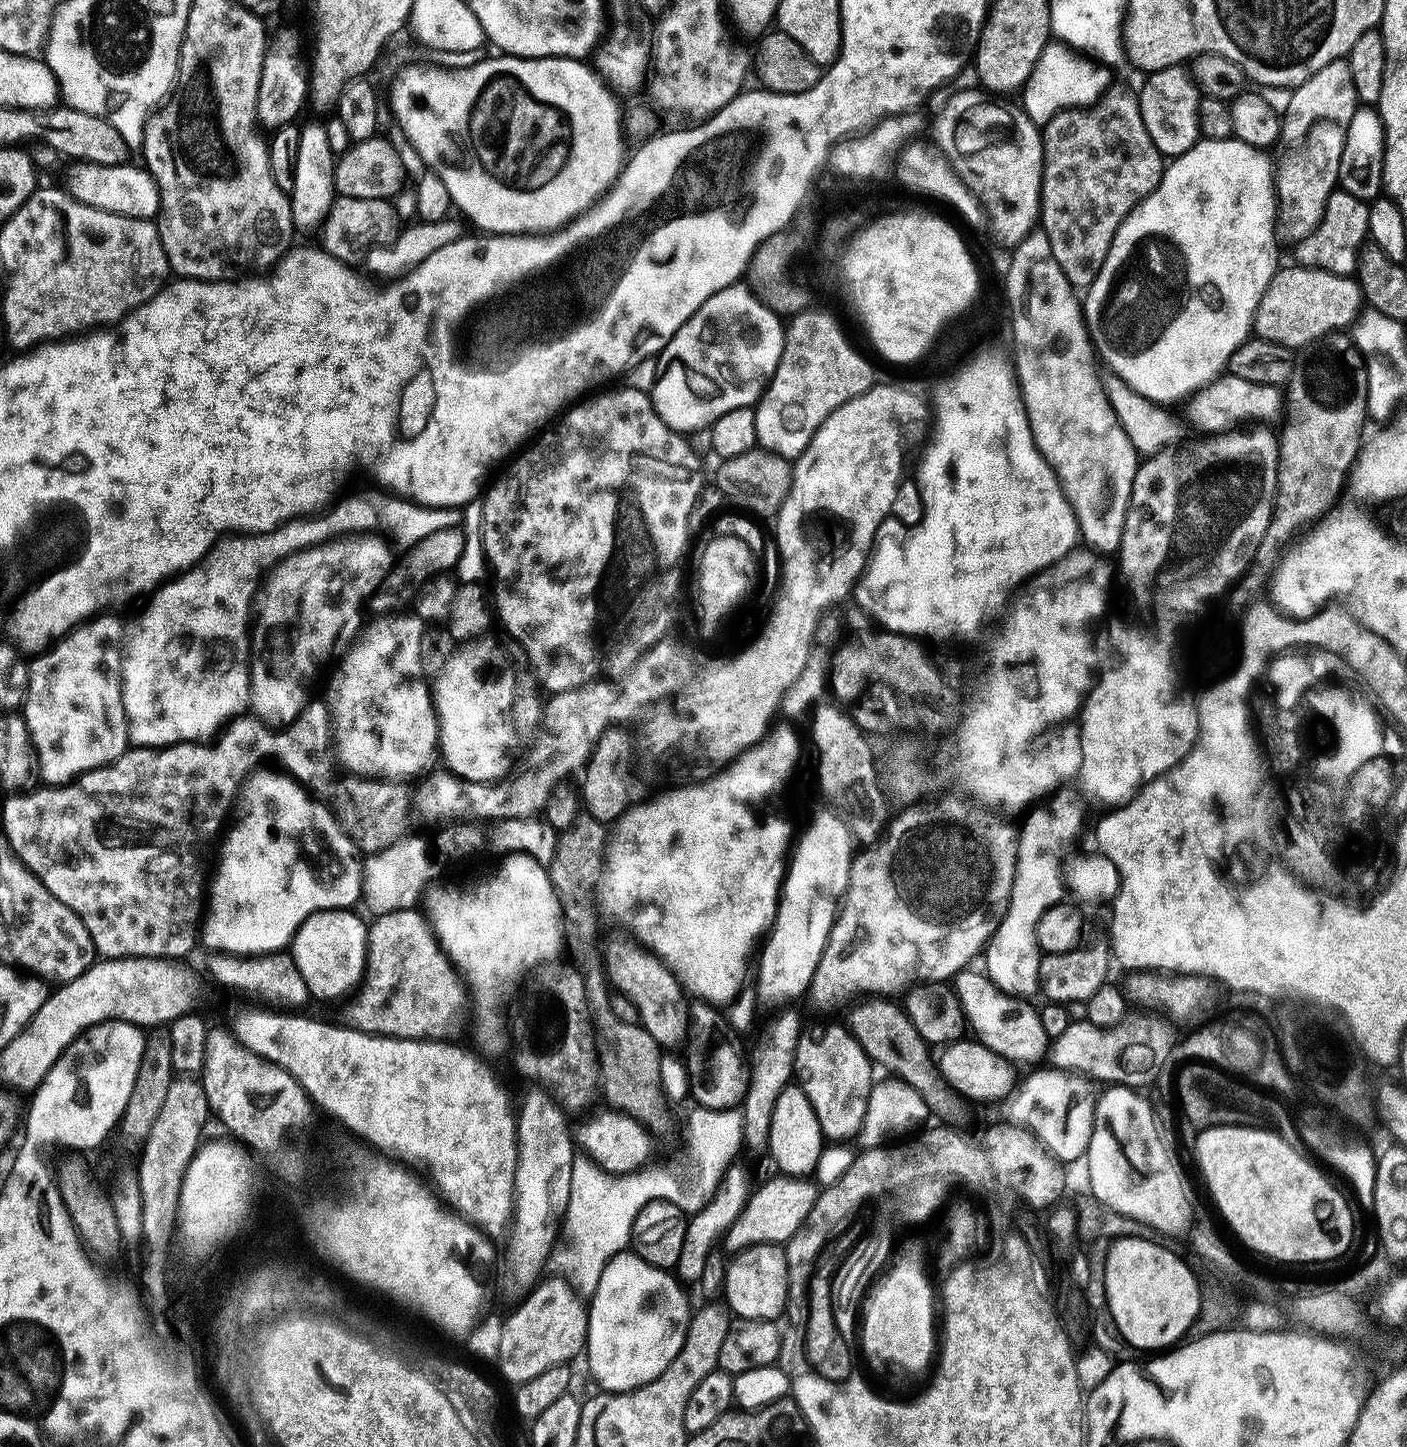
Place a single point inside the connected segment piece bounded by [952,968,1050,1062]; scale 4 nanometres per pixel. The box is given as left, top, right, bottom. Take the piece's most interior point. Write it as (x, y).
(1014, 1036)

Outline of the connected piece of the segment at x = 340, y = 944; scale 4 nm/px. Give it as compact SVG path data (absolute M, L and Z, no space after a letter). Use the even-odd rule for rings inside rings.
M342 908L315 912L292 937L290 955L306 982L309 997L336 1000L339 996L347 997L359 985L368 955L368 928L354 913Z

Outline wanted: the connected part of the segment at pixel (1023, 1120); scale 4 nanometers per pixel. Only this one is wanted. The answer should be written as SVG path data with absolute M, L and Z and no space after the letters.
M1051 1071L1032 1072L1025 1078L1024 1085L1015 1089L1014 1095L1007 1101L1008 1116L1012 1119L1009 1121L1030 1132L1057 1160L1067 1162L1079 1156L1081 1159L1088 1150L1092 1119L1096 1113L1093 1085L1079 1074Z

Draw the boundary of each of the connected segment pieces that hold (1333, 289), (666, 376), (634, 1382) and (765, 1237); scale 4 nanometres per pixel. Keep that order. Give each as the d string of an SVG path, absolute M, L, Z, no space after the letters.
M1281 267L1262 294L1254 321L1254 332L1259 339L1301 350L1355 325L1362 311L1362 293L1352 276L1339 276L1321 268L1295 267Z
M737 282L730 285L728 288L722 289L720 292L716 292L675 332L674 335L672 335L668 345L659 352L658 360L662 365L662 371L657 375L656 385L653 386L650 393L652 409L666 422L666 426L670 426L674 431L693 434L692 432L698 431L699 428L707 429L719 416L726 414L730 410L753 407L756 401L760 399L760 394L764 391L767 380L774 374L774 370L778 366L780 355L784 349L784 333L786 328L783 323L781 325L780 323L782 323L781 317L767 308L747 283Z
M631 1250L613 1256L596 1283L596 1293L588 1308L588 1342L586 1357L592 1376L605 1392L632 1392L658 1378L674 1362L678 1350L682 1350L692 1320L693 1305L688 1305L685 1285L671 1271L655 1268Z
M776 1174L773 1180L768 1180L760 1189L753 1191L749 1195L748 1201L745 1202L740 1216L726 1233L726 1244L732 1247L732 1250L743 1250L752 1247L753 1244L774 1244L779 1245L781 1242L787 1242L796 1231L802 1226L802 1222L807 1220L810 1210L814 1206L818 1195L818 1188L811 1179L797 1178L792 1174Z

